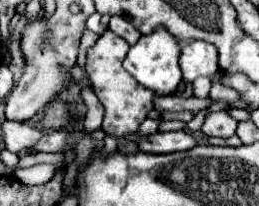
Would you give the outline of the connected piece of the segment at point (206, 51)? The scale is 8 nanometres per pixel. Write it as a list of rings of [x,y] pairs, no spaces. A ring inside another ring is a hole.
[[[205,40],[189,42],[181,48],[179,66],[183,72],[183,80],[187,82],[193,82],[199,76],[213,76],[219,70],[217,48]]]

